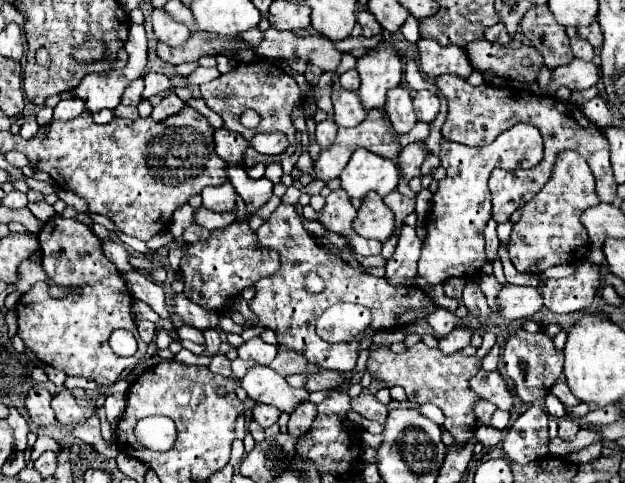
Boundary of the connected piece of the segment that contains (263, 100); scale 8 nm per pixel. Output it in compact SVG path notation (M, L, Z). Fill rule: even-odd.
M257 61L257 63L241 63L241 65L235 65L229 73L217 77L215 81L209 81L209 83L203 83L201 85L201 97L205 99L207 107L213 109L215 113L219 113L225 121L225 129L229 131L235 131L239 135L243 135L247 141L251 141L257 133L283 133L289 141L289 147L281 153L281 155L261 155L257 153L253 147L249 147L245 151L245 167L253 167L257 163L275 163L275 161L281 161L283 155L291 157L295 151L297 151L297 141L295 141L295 127L289 119L289 113L293 111L295 103L301 99L301 91L295 83L295 79L287 73L283 73L277 65L273 63L265 63L265 61ZM221 89L225 95L227 95L227 101L221 101L221 99L215 99L215 91ZM245 109L255 109L259 115L261 115L261 123L255 127L255 129L245 129L241 123L239 123L239 115L245 111Z

